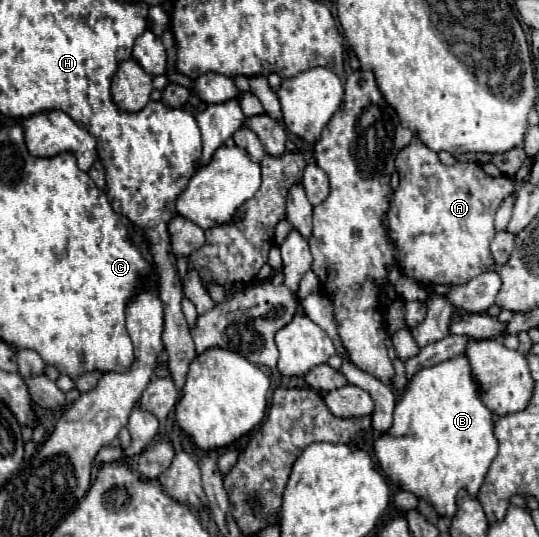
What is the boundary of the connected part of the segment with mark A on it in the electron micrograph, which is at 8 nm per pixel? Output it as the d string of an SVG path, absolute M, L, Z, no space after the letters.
M413 132L413 140L407 148L403 148L397 156L397 170L401 176L399 188L393 194L387 222L389 230L393 232L391 240L397 246L397 256L401 270L407 278L417 280L423 286L429 284L465 284L465 280L471 280L473 276L479 276L481 272L495 270L489 244L495 236L493 218L497 208L503 204L503 200L511 194L515 194L515 180L509 176L489 176L483 172L479 164L473 162L455 162L451 166L437 160L439 156L429 150L421 140L419 134Z

